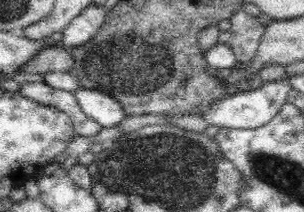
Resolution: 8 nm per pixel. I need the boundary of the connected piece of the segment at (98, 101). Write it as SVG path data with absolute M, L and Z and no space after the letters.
M79 88L73 96L81 108L81 112L101 127L114 127L126 115L121 104L109 92Z

